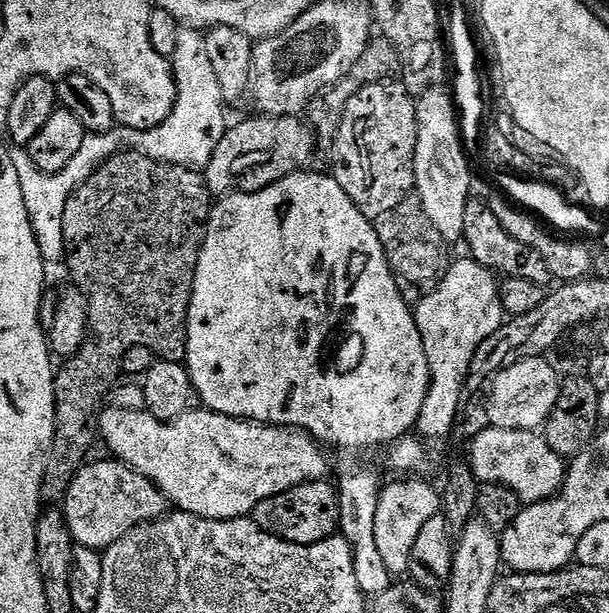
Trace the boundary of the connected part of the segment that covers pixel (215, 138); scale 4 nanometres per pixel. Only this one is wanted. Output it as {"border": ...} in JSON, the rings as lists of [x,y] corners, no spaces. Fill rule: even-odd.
{"border":[[[180,27],[177,49],[169,58],[179,91],[169,118],[165,118],[161,126],[150,128],[147,132],[122,126],[112,128],[107,139],[116,144],[116,149],[138,150],[161,162],[180,164],[196,170],[206,169],[213,158],[213,150],[217,150],[217,142],[221,142],[229,127],[229,108],[221,94],[221,86],[217,83],[217,74],[213,70],[213,61],[209,59],[206,41],[207,37],[200,29]]]}

